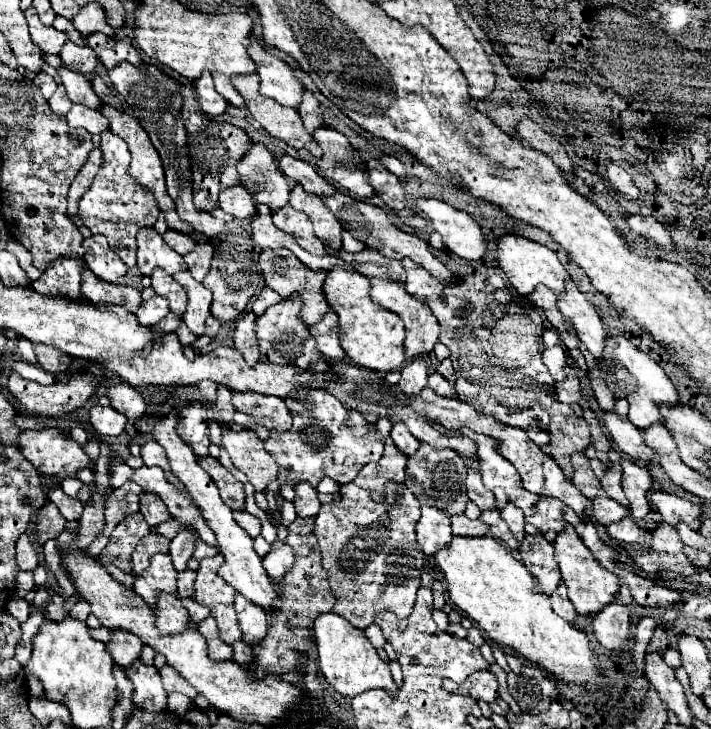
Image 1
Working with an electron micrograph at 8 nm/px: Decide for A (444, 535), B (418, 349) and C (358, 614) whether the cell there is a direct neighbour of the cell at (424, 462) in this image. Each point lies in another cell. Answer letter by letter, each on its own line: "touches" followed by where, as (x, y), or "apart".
A: touches (434, 503)
B: apart
C: touches (405, 477)

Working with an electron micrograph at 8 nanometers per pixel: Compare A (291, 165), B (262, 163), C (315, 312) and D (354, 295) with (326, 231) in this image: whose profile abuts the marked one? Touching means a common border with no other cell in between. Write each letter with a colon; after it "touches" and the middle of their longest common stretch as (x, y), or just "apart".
A: touches (309, 192)
B: touches (289, 196)
C: apart
D: apart

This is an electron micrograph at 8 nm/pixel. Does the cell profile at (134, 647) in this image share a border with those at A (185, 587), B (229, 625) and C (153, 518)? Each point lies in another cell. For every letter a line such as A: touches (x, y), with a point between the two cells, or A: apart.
A: apart
B: apart
C: apart

